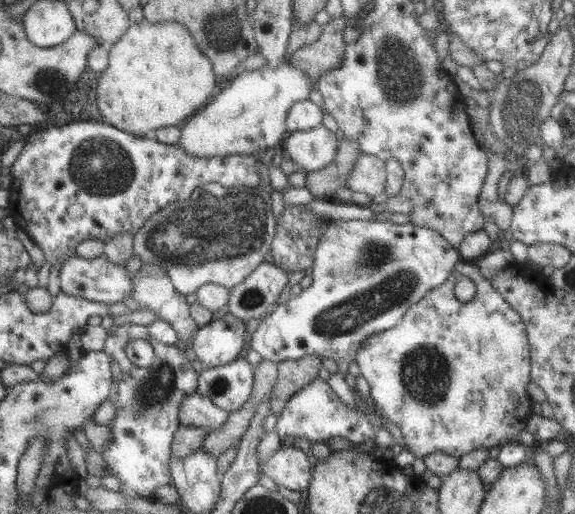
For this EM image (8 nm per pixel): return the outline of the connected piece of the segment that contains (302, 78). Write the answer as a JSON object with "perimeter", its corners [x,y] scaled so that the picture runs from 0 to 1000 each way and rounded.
{"perimeter":[[[499,119],[489,121],[478,134],[456,132],[421,140],[402,148],[400,167],[379,179],[363,200],[343,216],[317,241],[317,265],[306,280],[339,305],[397,304],[409,300],[447,300],[468,286],[485,288],[501,261],[497,230],[501,214],[517,198],[537,193],[541,177],[550,171],[532,138],[510,130]]]}

